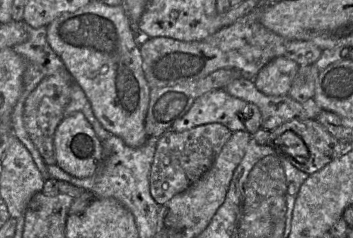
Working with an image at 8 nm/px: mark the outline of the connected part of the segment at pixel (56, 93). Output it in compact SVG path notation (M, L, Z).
M60 75L45 77L28 96L23 112L25 129L47 165L56 165L53 139L56 128L64 119L64 110L71 97L71 82Z

